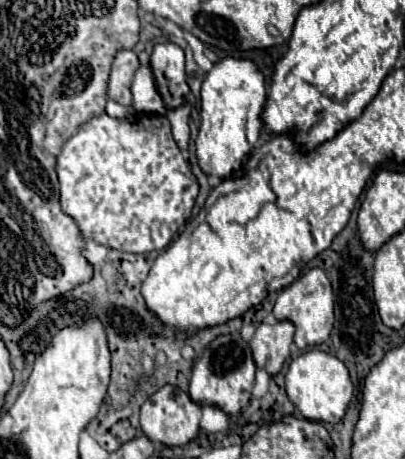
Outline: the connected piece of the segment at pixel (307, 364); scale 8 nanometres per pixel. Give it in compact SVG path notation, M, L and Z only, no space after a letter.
M311 349L291 361L285 373L285 389L291 403L299 407L303 417L319 423L337 423L345 415L353 397L353 383L343 361L319 349Z

